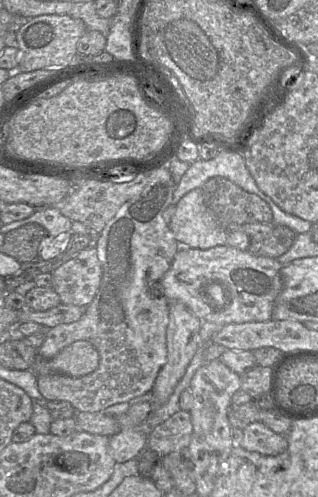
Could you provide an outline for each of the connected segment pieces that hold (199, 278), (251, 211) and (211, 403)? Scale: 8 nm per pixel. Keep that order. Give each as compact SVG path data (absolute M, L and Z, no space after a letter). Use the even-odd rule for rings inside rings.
M228 244L209 249L178 251L170 268L161 278L162 293L168 301L183 303L201 321L220 326L231 323L263 322L272 319L274 305L283 288L282 264L274 258L256 256ZM218 284L229 295L229 302L213 306L205 297L205 289Z
M224 177L208 179L201 189L207 207L227 231L246 223L273 222L273 212L263 199Z
M213 359L200 366L189 384L192 394L189 414L193 430L187 449L194 465L213 477L218 474L221 463L226 461L235 445L231 437L228 408L232 395L240 388L240 375L229 369L220 359Z

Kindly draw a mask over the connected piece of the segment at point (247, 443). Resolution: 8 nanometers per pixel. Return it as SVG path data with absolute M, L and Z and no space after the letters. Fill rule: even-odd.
M259 421L250 423L242 431L243 438L239 446L247 451L258 452L266 456L276 456L287 449L286 436L272 431Z

